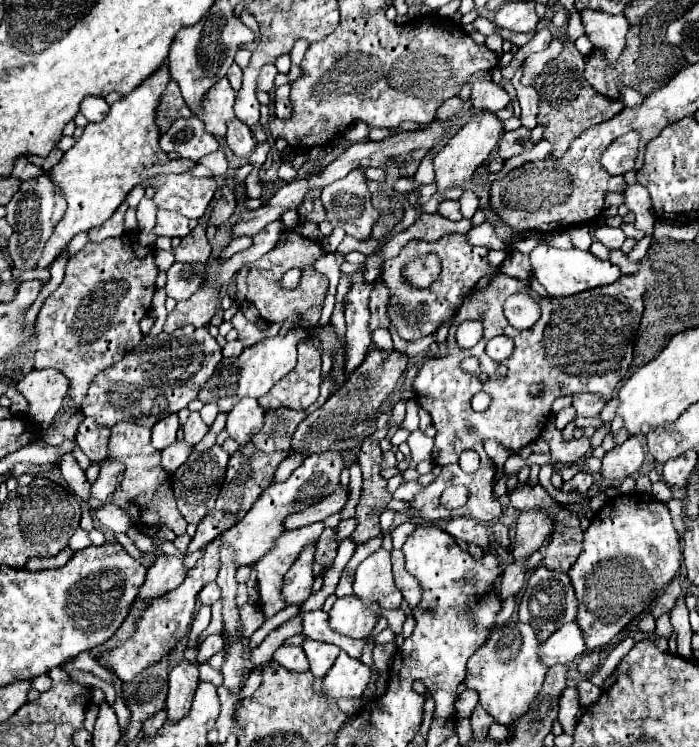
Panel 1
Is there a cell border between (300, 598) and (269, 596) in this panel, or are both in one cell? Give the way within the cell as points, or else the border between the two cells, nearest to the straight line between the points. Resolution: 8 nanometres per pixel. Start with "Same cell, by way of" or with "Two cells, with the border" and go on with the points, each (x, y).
Two cells, with the border (285, 607), (285, 602), (281, 595), (284, 576), (294, 565), (294, 562), (298, 560), (302, 550), (307, 545), (315, 542)

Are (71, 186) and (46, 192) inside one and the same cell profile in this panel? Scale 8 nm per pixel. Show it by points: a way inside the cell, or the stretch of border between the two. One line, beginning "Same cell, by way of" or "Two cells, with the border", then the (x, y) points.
Two cells, with the border (37, 268), (46, 242), (50, 239), (58, 222), (62, 220), (62, 216), (65, 216), (68, 207), (62, 189), (52, 180), (49, 171)

